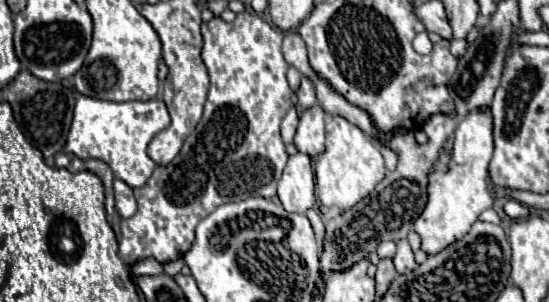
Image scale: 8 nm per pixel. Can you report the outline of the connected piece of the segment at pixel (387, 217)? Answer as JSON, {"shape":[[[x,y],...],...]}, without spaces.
{"shape":[[[432,115],[424,127],[424,131],[430,139],[430,143],[426,143],[426,145],[418,145],[414,139],[414,133],[404,131],[404,129],[396,129],[384,137],[384,145],[398,153],[398,167],[394,171],[386,173],[384,181],[380,181],[368,197],[364,197],[352,209],[344,211],[342,215],[338,215],[326,223],[324,249],[320,253],[322,277],[328,271],[346,271],[354,263],[358,263],[362,257],[368,257],[378,245],[374,241],[406,239],[414,221],[426,207],[428,173],[434,171],[434,163],[436,163],[440,147],[444,147],[446,139],[454,133],[456,127],[452,127],[452,125],[458,125],[454,117],[450,117],[450,127],[446,127],[446,115]]]}

